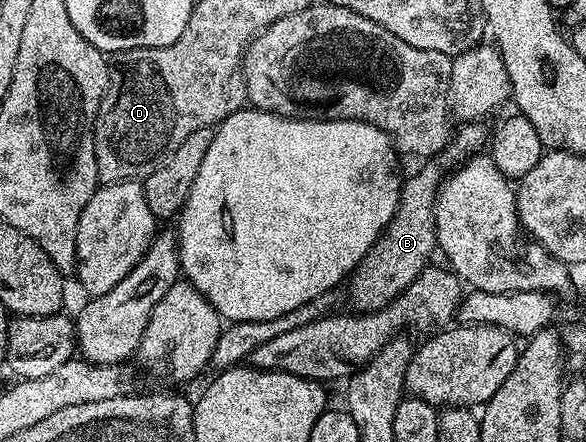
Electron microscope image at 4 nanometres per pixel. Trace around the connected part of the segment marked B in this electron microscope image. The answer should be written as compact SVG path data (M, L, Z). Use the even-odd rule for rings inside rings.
M469 120L456 129L452 142L446 149L440 151L437 160L426 161L413 176L404 179L399 206L383 230L381 237L375 241L373 248L359 262L358 267L350 275L347 296L352 306L360 313L371 313L381 310L405 290L417 278L421 271L432 261L433 252L436 253L436 196L445 176L445 170L458 167L480 153L489 138L484 123Z

